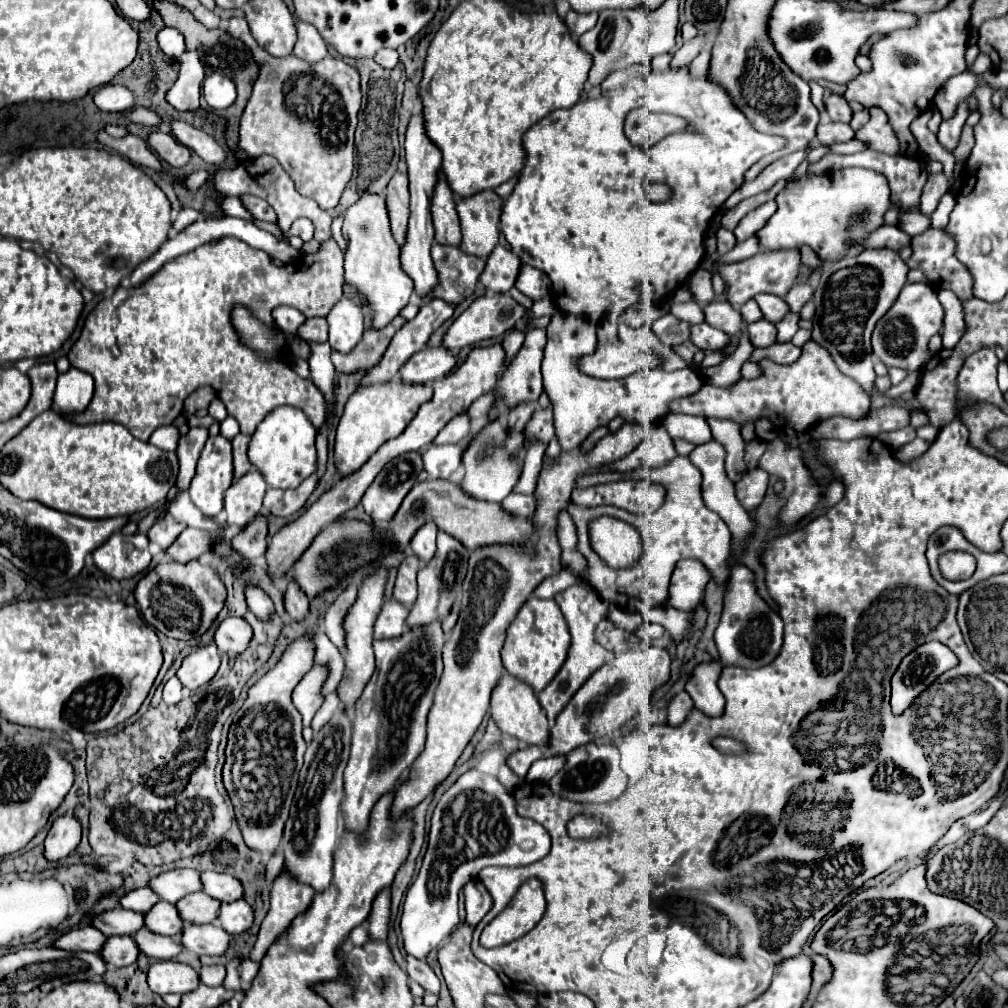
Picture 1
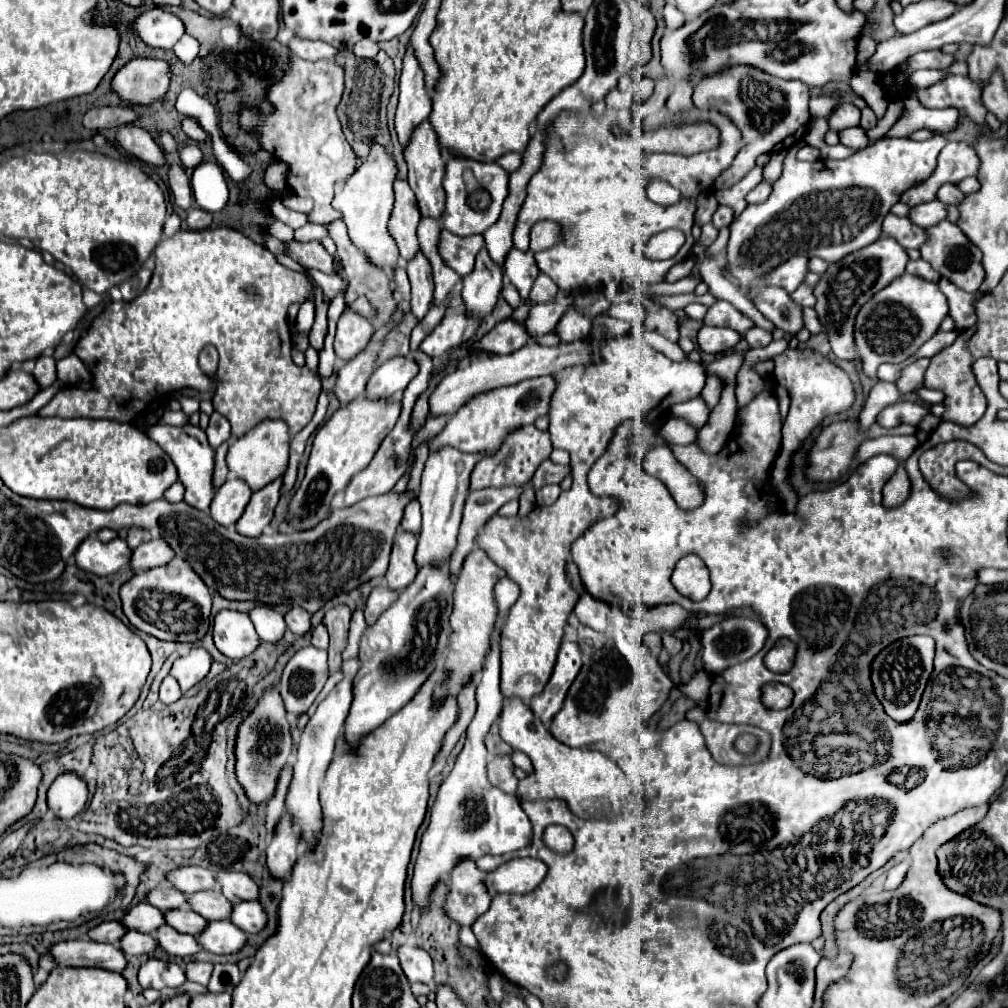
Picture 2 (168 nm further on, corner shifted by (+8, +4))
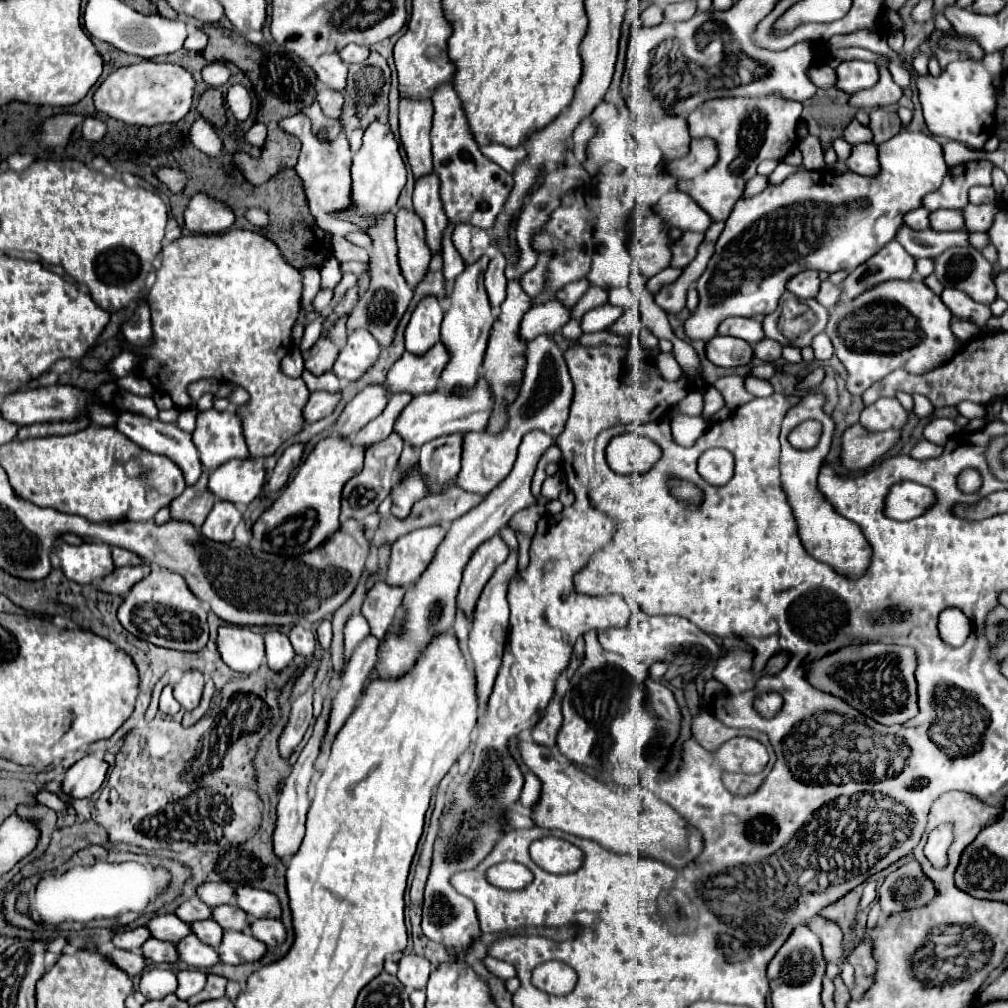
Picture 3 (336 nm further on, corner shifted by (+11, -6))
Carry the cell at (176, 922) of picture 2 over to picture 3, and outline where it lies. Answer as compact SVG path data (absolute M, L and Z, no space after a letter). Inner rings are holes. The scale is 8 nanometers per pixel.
M209 918L209 920L201 920L201 922L193 922L193 924L189 924L189 926L193 926L193 934L195 934L197 938L201 938L201 942L205 942L205 944L209 944L209 946L213 946L213 948L219 946L223 928L221 928L215 920Z

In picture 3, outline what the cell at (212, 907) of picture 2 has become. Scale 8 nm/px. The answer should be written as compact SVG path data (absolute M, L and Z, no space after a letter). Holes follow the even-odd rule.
M223 904L213 908L213 920L223 928L223 930L239 930L239 932L249 932L249 920L245 912L235 906L235 904Z

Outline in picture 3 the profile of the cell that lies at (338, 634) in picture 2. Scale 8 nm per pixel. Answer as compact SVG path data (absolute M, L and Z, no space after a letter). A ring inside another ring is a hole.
M307 690L301 698L297 698L293 702L289 720L279 736L279 752L283 758L289 758L293 748L301 742L301 738L311 722L311 712L313 712L313 690Z

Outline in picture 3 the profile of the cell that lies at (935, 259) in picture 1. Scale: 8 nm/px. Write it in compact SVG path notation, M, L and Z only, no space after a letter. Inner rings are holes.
M949 248L933 258L933 262L933 274L943 286L963 290L981 304L991 304L997 298L997 290L991 280L991 264L977 248Z

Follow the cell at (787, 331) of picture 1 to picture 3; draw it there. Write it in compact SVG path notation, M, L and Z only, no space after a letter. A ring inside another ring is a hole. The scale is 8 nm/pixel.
M821 282L821 290L819 290L819 294L815 296L815 300L817 300L821 306L831 308L831 306L837 304L839 296L841 296L841 286L835 286L835 284L831 284L831 282Z

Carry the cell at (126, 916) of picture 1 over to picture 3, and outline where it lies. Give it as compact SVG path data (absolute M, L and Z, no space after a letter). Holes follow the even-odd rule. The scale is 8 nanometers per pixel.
M157 914L147 922L147 928L153 938L165 940L165 942L179 942L181 938L191 934L189 924L181 922L173 914Z

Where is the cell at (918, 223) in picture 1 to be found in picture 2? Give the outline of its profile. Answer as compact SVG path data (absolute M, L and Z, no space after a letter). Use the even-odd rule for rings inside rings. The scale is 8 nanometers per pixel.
M932 200L932 202L924 202L920 206L914 206L908 216L916 224L920 224L924 228L930 228L930 226L942 222L946 218L946 214L948 214L948 204L944 204L940 200Z

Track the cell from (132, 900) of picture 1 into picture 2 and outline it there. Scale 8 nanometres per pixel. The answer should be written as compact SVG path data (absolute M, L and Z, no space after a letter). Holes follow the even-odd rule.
M160 884L156 890L148 892L146 902L150 902L152 906L160 908L160 910L172 910L172 908L184 908L188 906L188 896L176 888L172 888L170 884Z

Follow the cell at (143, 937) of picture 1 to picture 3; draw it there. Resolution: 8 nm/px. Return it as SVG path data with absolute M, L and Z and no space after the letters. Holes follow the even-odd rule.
M189 934L189 938L183 938L175 946L177 946L179 960L183 960L187 966L193 966L193 968L209 968L209 966L213 966L213 964L219 962L217 952L211 946L199 942L193 934Z

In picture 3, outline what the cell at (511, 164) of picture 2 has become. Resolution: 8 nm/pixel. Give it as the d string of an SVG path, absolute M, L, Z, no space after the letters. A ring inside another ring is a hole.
M489 144L483 146L481 152L487 154L487 158L493 158L503 170L509 170L509 174L513 174L513 170L517 170L517 166L521 164L521 160L525 158L525 148L507 148L501 144Z

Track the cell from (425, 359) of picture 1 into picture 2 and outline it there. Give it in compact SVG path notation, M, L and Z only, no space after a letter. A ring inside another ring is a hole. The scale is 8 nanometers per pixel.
M390 358L372 372L366 384L366 398L368 400L390 398L396 392L402 392L416 374L418 366L412 358Z

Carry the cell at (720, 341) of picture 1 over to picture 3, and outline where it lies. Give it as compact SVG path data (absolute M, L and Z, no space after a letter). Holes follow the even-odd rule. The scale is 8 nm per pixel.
M713 336L705 344L707 358L717 366L741 366L749 364L753 358L753 348L739 338L733 336Z

